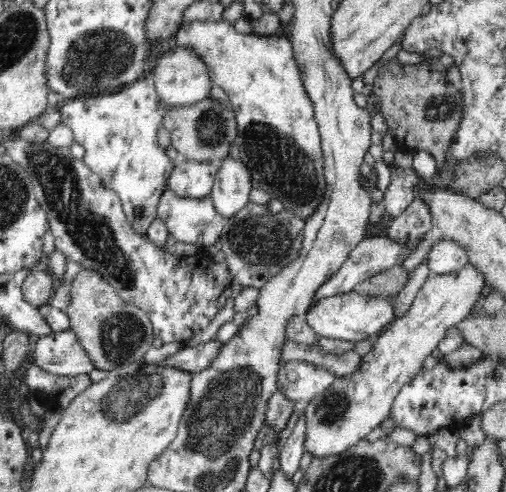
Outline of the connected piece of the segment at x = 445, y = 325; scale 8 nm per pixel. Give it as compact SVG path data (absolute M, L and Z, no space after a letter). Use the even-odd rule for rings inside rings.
M470 264L461 268L459 272L449 275L432 274L412 301L409 311L399 318L387 331L374 339L373 348L361 356L361 362L353 372L343 375L328 389L327 393L313 398L307 405L307 451L316 456L331 456L347 450L348 446L355 444L358 440L365 438L371 430L382 426L390 415L390 408L394 399L416 374L423 369L426 359L435 348L446 338L447 332L458 326L469 317L470 310L479 298L484 284L480 274Z

